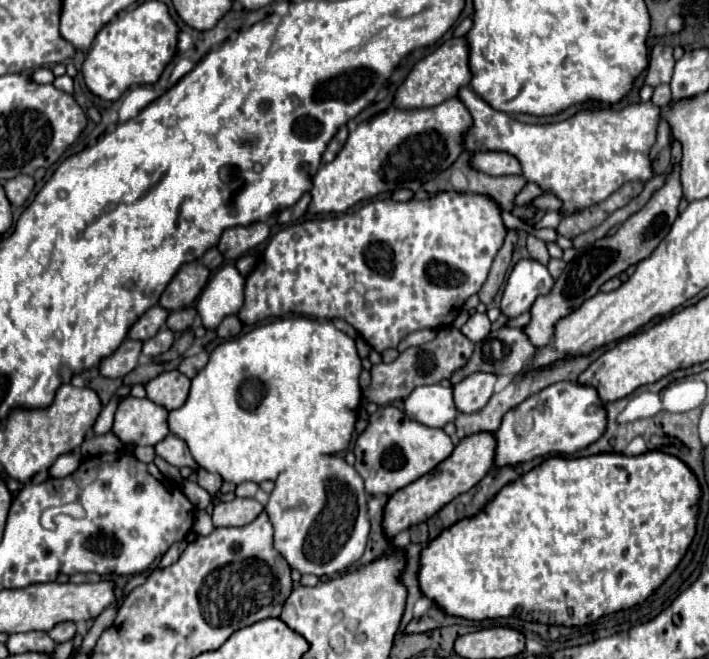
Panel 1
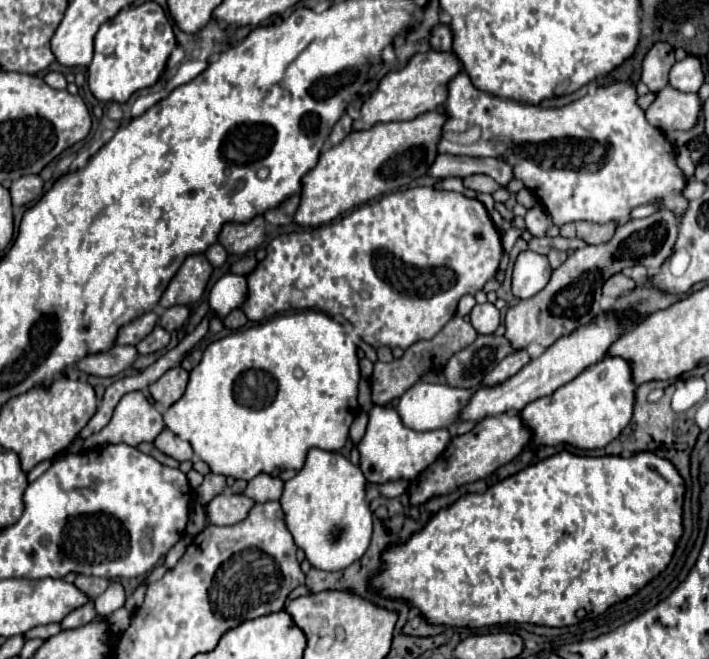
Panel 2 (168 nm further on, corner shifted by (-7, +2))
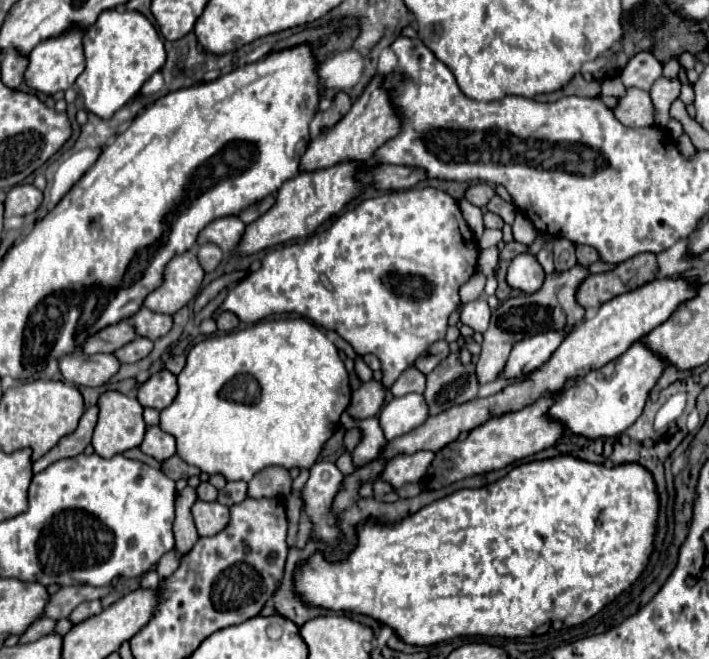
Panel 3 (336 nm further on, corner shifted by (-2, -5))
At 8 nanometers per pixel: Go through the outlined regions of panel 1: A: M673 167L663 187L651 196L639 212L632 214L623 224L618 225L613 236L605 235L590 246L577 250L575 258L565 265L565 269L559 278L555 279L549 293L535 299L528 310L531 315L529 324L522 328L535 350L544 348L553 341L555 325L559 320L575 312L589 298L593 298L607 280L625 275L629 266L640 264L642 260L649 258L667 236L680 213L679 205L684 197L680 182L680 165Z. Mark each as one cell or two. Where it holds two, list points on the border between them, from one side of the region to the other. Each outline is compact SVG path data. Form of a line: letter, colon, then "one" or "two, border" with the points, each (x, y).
A: one

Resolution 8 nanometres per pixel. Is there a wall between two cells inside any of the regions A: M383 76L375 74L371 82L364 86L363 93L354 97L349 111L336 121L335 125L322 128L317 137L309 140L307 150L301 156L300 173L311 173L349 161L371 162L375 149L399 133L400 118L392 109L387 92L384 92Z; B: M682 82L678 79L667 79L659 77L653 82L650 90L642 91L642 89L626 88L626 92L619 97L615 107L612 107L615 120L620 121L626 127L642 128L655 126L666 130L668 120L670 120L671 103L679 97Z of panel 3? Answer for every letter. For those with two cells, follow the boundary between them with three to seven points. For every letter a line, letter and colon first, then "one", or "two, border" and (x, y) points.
A: one
B: two, border (648, 91), (647, 95), (650, 98), (651, 111), (655, 123)

